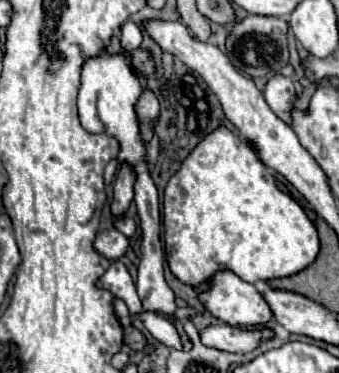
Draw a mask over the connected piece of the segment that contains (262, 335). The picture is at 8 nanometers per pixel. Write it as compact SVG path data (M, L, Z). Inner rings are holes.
M216 324L208 326L200 332L202 344L224 350L224 352L234 352L234 354L246 354L258 348L260 342L270 340L274 336L274 330L268 326L260 328L240 328L240 326L230 326L230 324Z

